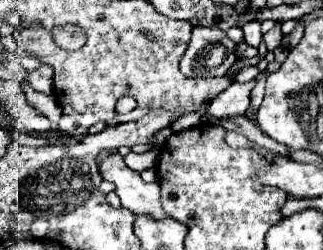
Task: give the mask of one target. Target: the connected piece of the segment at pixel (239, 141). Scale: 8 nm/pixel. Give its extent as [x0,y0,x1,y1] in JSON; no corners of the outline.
[226,132,254,148]

